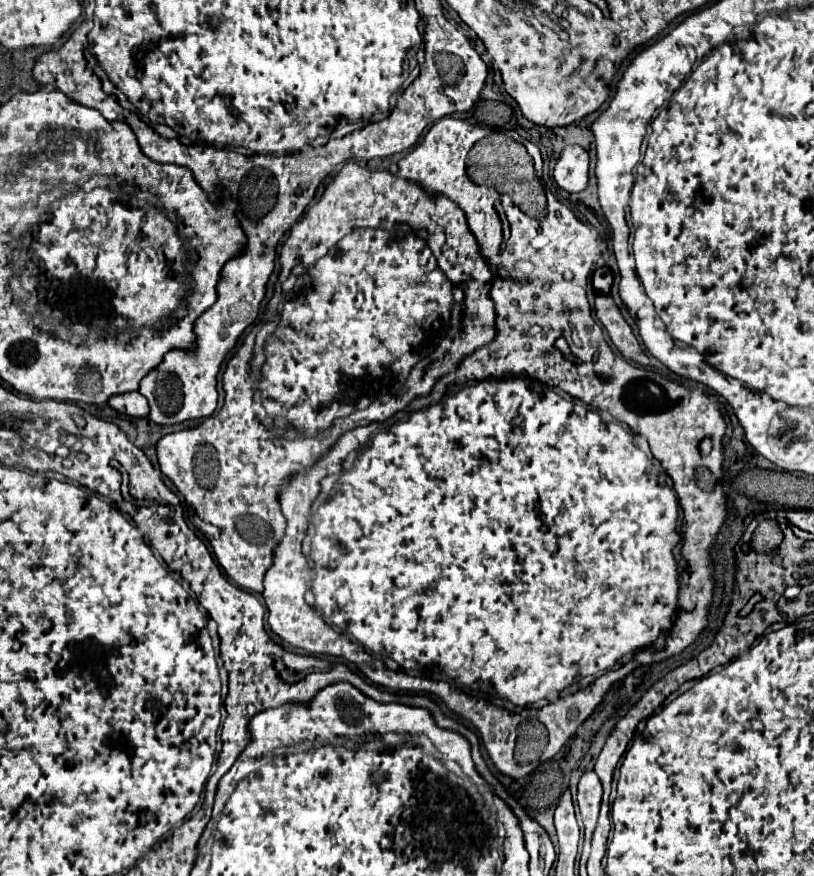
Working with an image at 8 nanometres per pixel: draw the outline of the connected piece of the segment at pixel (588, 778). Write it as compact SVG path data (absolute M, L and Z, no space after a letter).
M587 770L581 780L579 780L579 792L577 792L577 802L585 826L585 838L591 838L595 824L597 824L597 814L601 806L601 780L593 770Z

